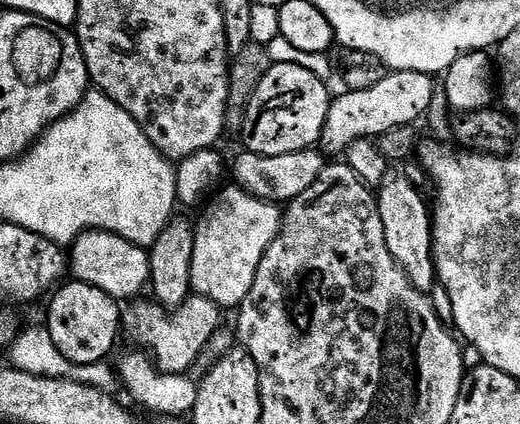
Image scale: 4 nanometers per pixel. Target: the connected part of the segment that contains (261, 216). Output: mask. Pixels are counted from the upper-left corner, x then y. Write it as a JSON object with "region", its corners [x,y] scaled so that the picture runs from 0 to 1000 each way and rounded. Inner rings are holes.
{"region":[[[454,434],[423,448],[400,469],[398,483],[385,498],[387,517],[375,524],[367,677],[385,700],[404,703],[417,722],[456,726],[475,689],[483,689],[490,642],[513,585],[533,564],[544,495],[531,474],[494,467]]]}

